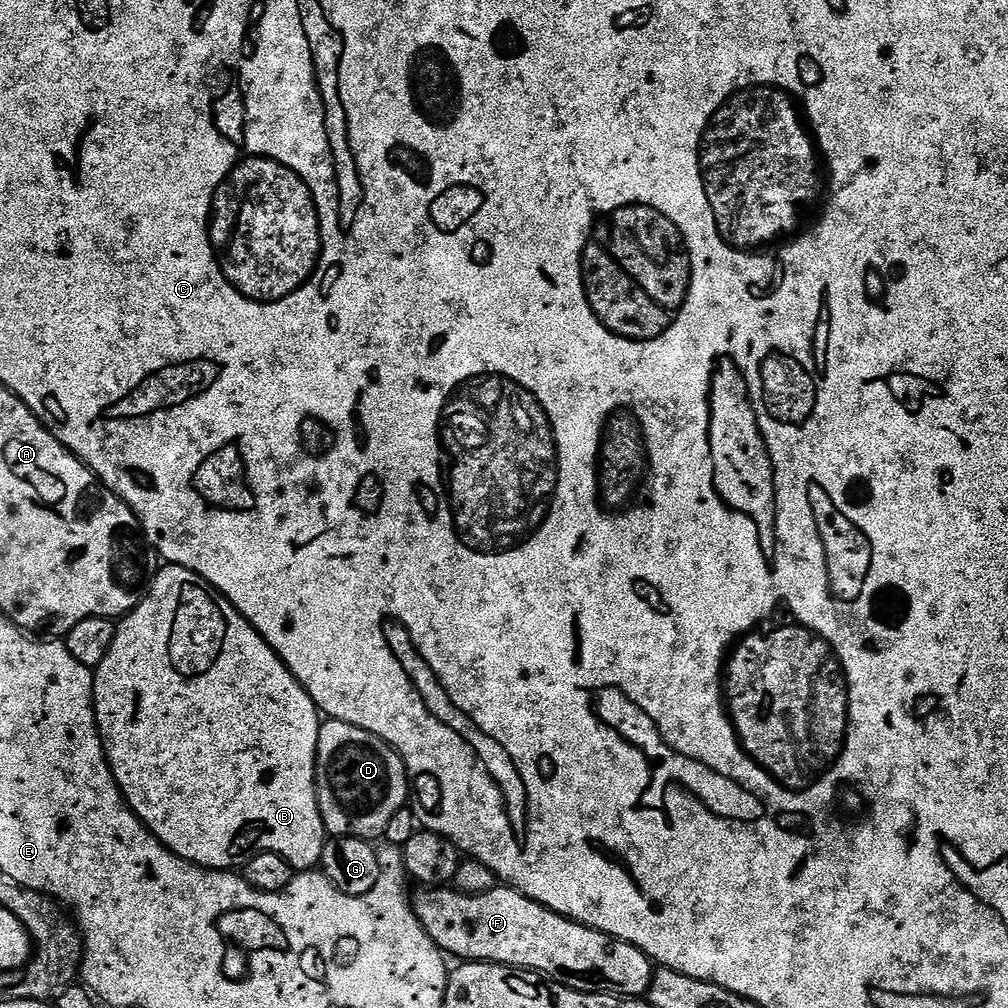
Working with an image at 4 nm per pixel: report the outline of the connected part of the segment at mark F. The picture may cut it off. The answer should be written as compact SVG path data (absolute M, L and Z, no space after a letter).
M424 886L419 891L410 900L412 913L418 918L418 922L422 922L426 934L430 934L440 951L449 957L461 956L459 959L464 962L507 964L510 968L538 972L579 992L602 992L606 996L621 998L644 998L648 995L654 961L642 950L638 950L638 946L615 940L613 936L599 932L597 928L588 928L571 920L569 916L558 914L534 902L517 888L497 886L488 892L469 894L452 886Z

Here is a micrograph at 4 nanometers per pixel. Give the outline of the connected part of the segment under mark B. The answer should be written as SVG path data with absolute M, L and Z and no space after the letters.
M168 564L164 566L164 569L160 573L158 572L151 577L151 580L153 578L152 585L150 585L150 580L146 591L141 595L139 604L117 623L114 642L110 646L110 651L106 653L106 658L102 658L100 665L94 669L92 677L92 705L96 711L96 727L100 729L100 740L104 743L104 753L108 759L110 770L116 779L116 785L120 787L121 796L124 797L124 800L128 803L128 807L136 813L137 818L141 820L145 828L153 836L157 836L175 856L189 860L191 864L197 864L199 868L209 870L236 870L247 864L249 860L252 860L257 852L269 852L270 854L278 854L294 870L315 869L322 858L322 850L324 849L324 841L326 839L322 814L318 806L318 794L316 793L316 751L318 750L318 734L320 733L322 723L320 709L316 707L316 704L310 698L310 694L305 688L296 681L294 674L280 661L278 653L262 638L262 634L258 634L258 630L254 630L254 626L250 626L248 619L217 588L207 584L197 572L191 572L177 564Z

